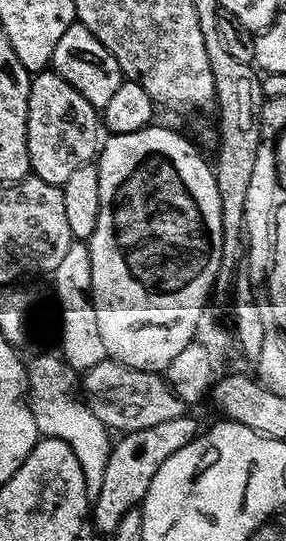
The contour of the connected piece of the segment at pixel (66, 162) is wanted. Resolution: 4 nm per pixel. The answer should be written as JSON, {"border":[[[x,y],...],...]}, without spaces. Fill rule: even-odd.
{"border":[[[40,71],[32,78],[29,89],[29,109],[27,110],[27,144],[29,145],[29,161],[31,162],[30,174],[37,176],[41,181],[49,181],[49,185],[62,187],[65,181],[81,165],[92,162],[101,150],[101,115],[69,81],[58,75],[56,71]]]}

